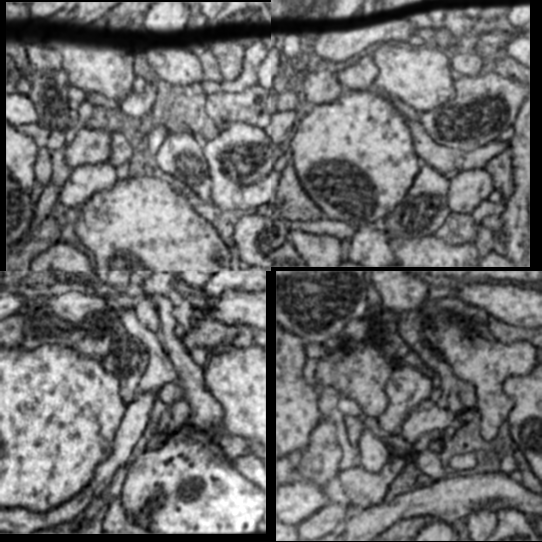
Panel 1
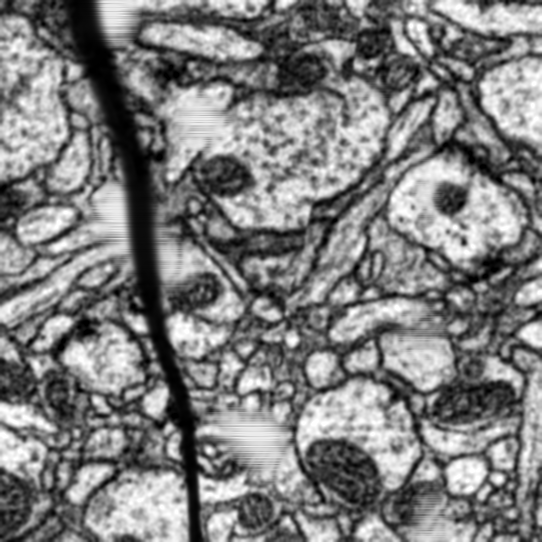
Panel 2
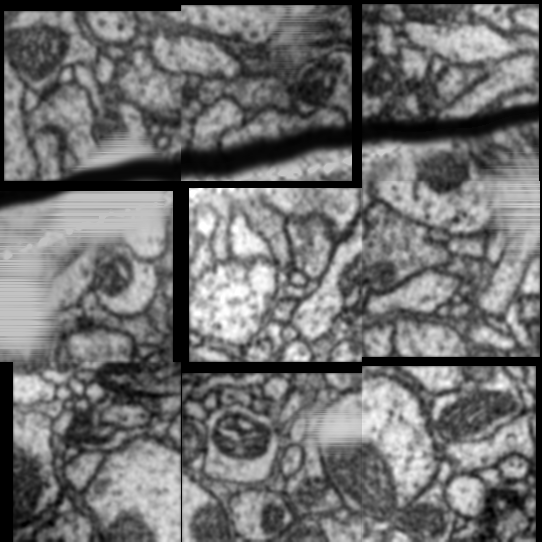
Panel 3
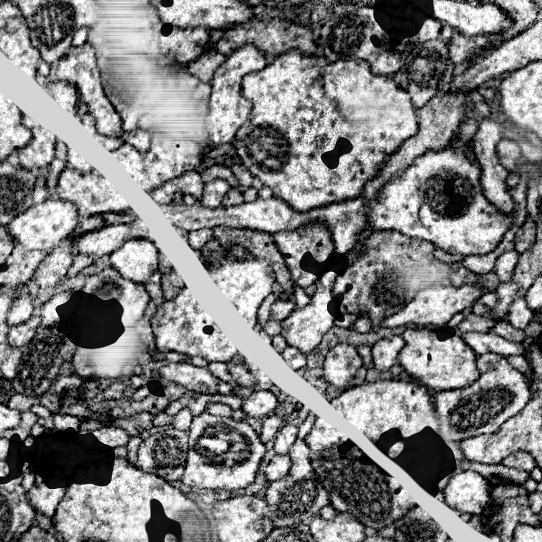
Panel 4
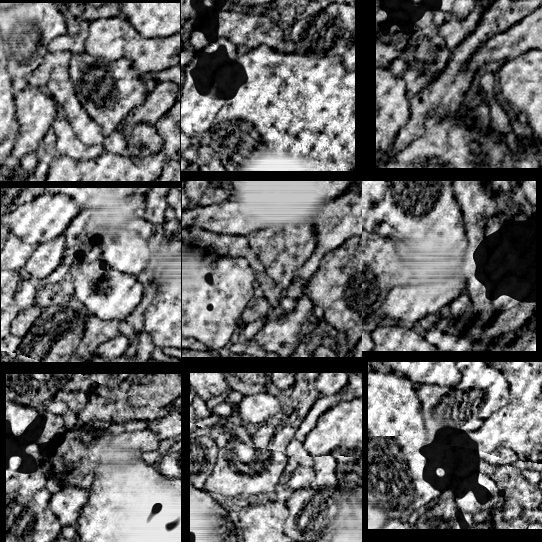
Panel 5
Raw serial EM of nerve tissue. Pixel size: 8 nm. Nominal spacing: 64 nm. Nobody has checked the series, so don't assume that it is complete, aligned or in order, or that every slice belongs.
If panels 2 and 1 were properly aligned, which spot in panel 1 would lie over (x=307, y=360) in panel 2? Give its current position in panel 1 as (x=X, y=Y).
(x=305, y=73)

